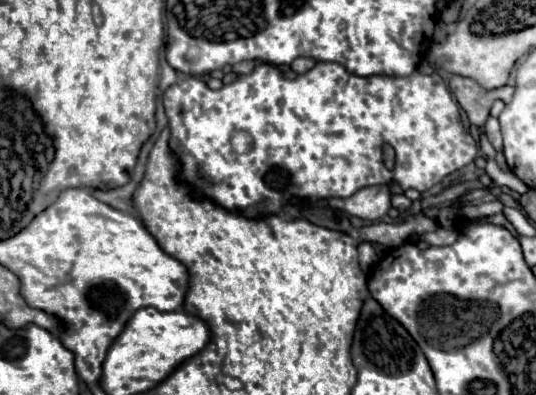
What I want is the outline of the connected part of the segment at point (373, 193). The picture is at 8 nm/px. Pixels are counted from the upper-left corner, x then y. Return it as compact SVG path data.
M387 185L363 187L361 191L357 191L355 195L347 197L347 199L331 197L327 201L333 209L341 209L341 211L347 211L349 215L375 221L375 219L381 219L383 215L387 215L387 211L391 207L391 191Z

